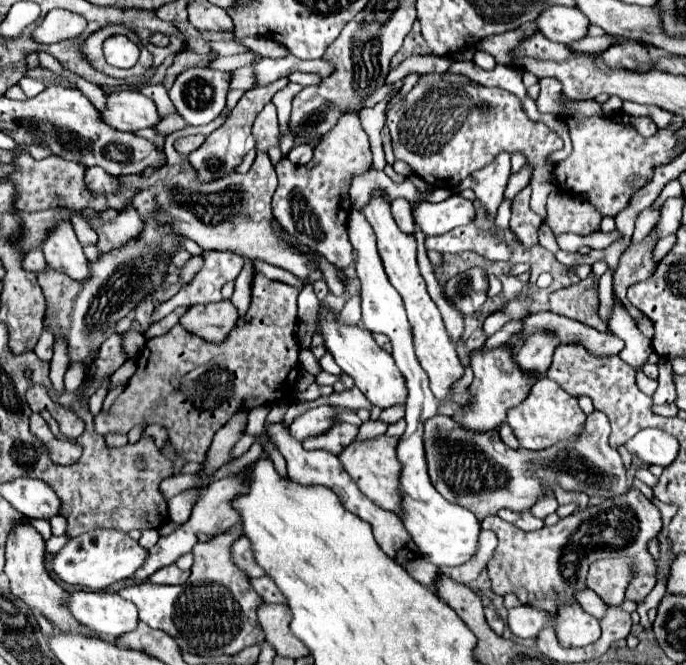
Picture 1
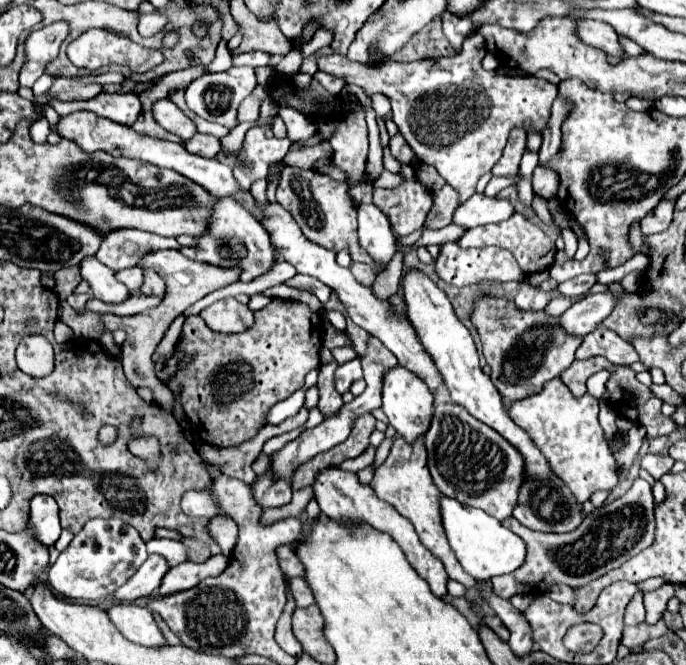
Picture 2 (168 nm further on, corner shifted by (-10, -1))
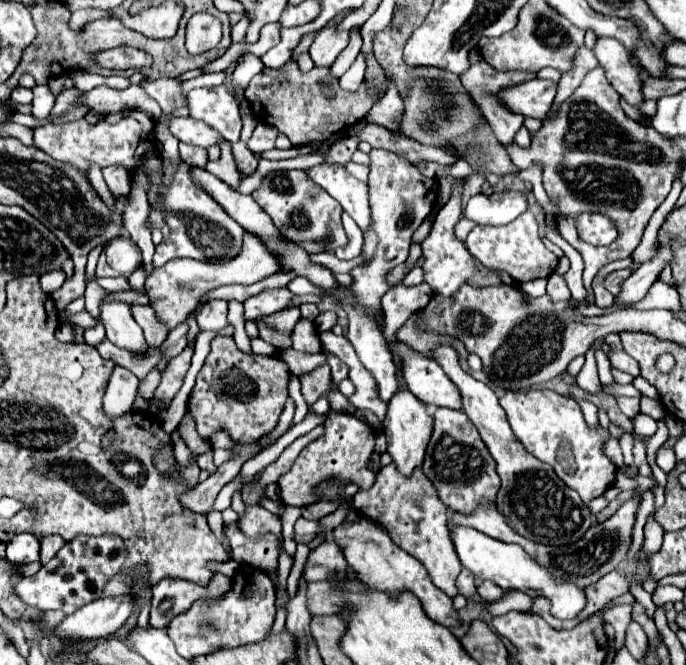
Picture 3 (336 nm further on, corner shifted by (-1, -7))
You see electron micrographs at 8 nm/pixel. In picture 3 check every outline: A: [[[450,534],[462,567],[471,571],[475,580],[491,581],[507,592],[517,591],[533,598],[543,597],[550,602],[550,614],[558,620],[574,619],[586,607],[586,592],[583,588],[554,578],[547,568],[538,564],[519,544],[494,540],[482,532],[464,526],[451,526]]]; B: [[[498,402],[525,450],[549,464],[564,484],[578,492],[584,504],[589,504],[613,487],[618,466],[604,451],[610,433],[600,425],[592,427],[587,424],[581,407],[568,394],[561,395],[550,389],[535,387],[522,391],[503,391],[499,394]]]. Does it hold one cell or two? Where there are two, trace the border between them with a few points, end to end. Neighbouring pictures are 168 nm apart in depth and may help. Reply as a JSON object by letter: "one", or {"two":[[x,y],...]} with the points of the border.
{"A":"one","B":"one"}

